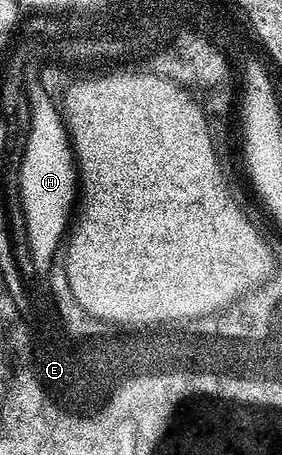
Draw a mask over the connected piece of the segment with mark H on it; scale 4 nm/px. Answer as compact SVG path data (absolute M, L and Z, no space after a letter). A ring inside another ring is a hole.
M32 82L26 88L27 99L31 103L31 128L29 129L27 144L23 151L19 182L20 208L24 211L25 233L27 234L26 254L31 255L31 267L37 274L46 276L56 266L55 254L60 254L65 243L65 236L69 231L69 224L73 219L73 212L77 207L77 192L80 190L79 172L77 160L67 151L67 138L69 129L61 128L56 119L55 111L51 103L48 103L49 95L44 92L41 85Z

